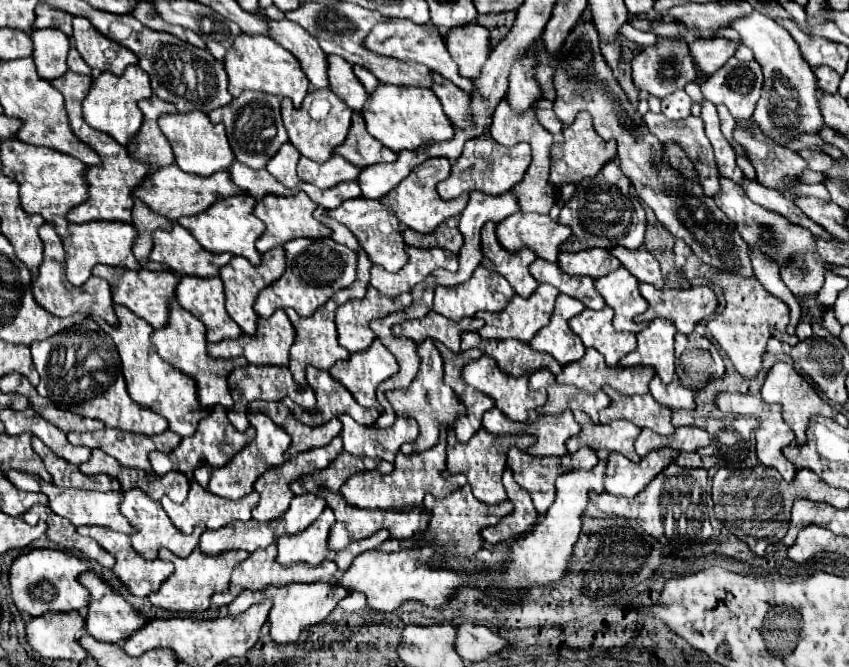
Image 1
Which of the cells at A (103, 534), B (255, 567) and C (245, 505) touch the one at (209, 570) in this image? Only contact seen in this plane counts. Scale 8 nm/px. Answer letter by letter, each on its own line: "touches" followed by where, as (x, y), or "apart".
A: touches (164, 579)
B: touches (230, 581)
C: apart

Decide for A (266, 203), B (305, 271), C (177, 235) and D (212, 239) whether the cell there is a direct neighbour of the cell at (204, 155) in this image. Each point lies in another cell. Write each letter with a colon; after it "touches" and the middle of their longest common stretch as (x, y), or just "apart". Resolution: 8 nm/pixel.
A: apart
B: apart
C: apart
D: apart

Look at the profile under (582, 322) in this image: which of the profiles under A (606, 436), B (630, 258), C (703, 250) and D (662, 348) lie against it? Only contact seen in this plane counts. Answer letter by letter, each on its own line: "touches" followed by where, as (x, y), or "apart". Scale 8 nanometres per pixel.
A: apart
B: apart
C: apart
D: touches (630, 351)

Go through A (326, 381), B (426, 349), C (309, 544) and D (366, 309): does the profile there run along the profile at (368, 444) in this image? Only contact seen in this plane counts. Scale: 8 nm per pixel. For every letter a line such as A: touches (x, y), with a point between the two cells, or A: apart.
A: touches (355, 420)
B: touches (415, 421)
C: apart
D: apart

